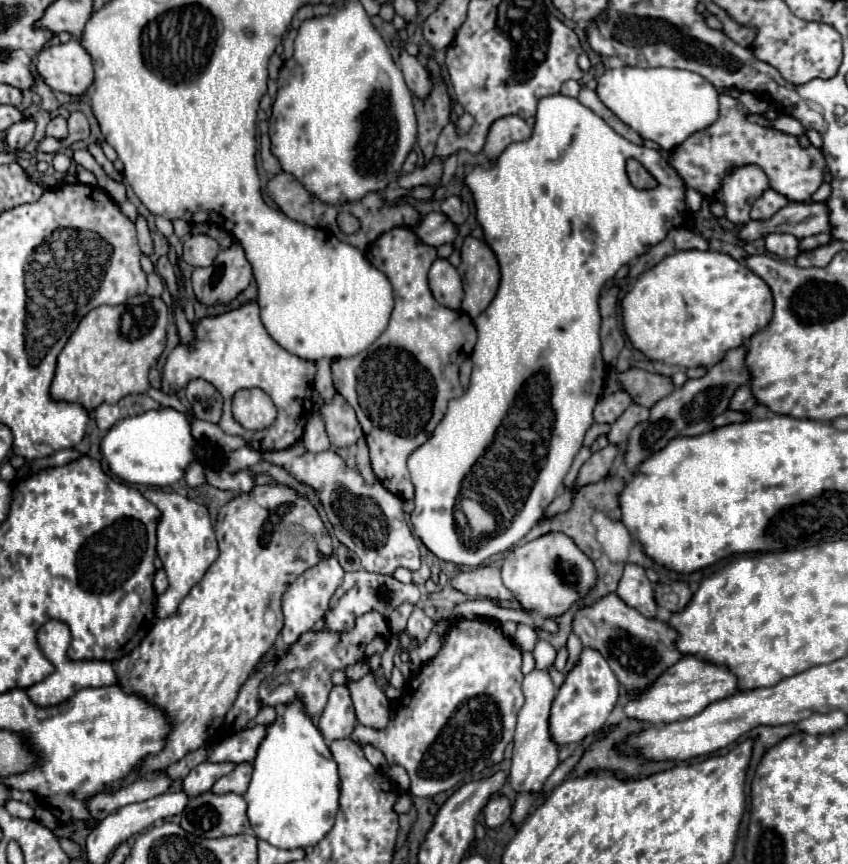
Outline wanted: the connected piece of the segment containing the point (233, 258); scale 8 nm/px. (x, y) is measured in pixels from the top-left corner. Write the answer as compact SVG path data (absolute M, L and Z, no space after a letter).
M234 244L230 250L220 250L214 264L208 268L194 268L192 288L196 300L204 306L230 304L252 280L252 268L244 256L244 250Z

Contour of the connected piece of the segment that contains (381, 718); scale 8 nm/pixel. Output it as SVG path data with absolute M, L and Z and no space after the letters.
M366 674L360 680L346 682L354 708L356 718L364 726L382 728L390 720L390 700L384 696L384 690L376 684L374 674Z

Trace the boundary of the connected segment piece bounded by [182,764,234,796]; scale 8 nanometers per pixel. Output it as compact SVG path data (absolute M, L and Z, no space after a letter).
M198 764L194 770L190 770L190 774L184 778L184 788L186 794L202 794L206 790L210 790L210 786L230 774L234 770L234 764Z

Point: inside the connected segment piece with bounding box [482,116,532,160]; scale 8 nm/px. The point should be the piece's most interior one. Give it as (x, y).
(508, 129)

